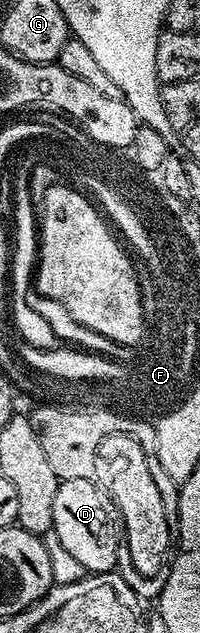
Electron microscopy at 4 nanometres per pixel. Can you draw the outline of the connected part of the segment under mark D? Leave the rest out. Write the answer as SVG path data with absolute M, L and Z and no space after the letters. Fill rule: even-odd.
M62 479L55 489L55 505L53 506L53 530L59 535L59 543L75 557L87 573L112 571L118 565L119 555L119 516L109 492L93 479Z

